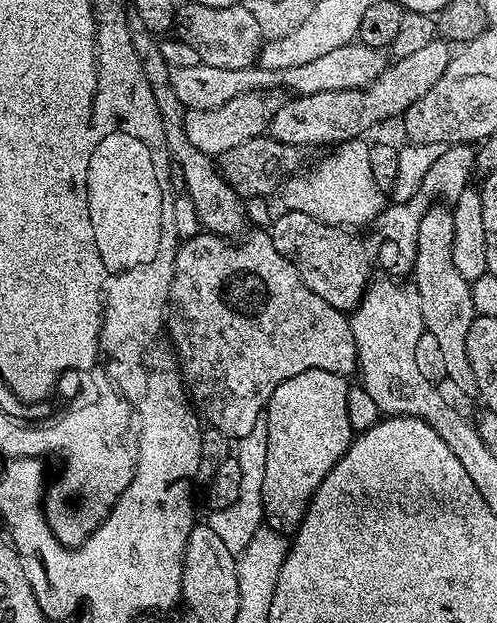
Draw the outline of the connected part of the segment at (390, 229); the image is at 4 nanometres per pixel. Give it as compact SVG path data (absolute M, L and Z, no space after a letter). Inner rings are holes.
M454 143L448 145L442 156L431 164L430 171L423 176L419 190L411 199L393 202L386 205L380 216L364 232L354 232L343 226L332 226L315 220L315 216L307 216L307 212L295 212L285 210L281 215L274 217L271 222L271 237L275 248L285 255L290 262L295 264L303 284L315 292L315 296L323 296L327 304L331 304L339 311L352 312L357 309L368 290L371 279L374 277L373 269L378 266L381 272L389 276L405 276L412 269L418 250L419 225L422 224L423 216L434 202L452 202L461 195L470 185L471 174L476 169L476 149L468 143Z

